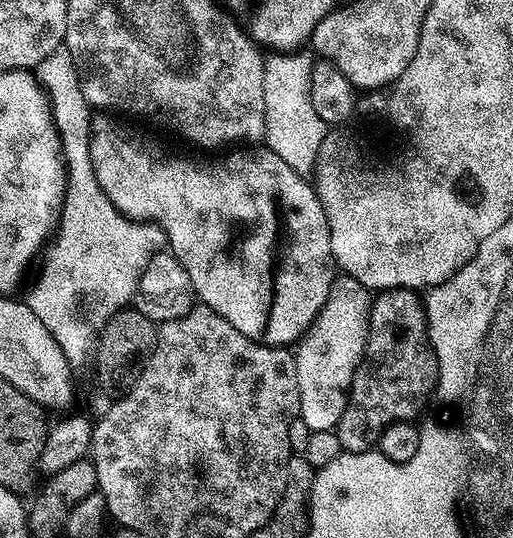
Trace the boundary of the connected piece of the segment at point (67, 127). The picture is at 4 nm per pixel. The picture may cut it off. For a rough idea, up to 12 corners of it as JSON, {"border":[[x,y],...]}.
{"border":[[65,50],[36,79],[66,194],[24,301],[68,364],[91,359],[167,247],[90,157],[92,109]]}

